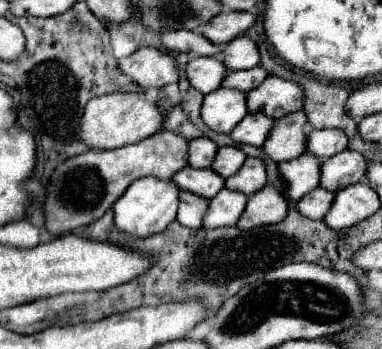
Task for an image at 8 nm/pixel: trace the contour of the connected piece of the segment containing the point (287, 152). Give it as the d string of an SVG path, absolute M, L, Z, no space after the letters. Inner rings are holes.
M304 111L288 113L280 119L274 119L272 131L268 133L262 151L276 163L280 161L290 161L296 159L304 153Z

